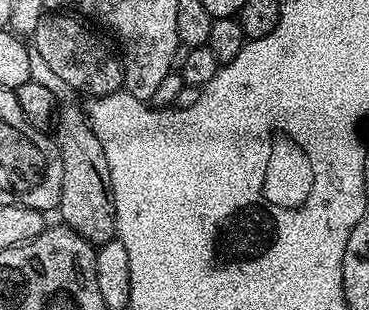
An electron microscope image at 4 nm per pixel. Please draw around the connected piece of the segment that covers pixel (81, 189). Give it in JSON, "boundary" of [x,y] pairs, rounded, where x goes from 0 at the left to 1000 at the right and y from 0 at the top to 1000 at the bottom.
{"boundary":[[[222,335],[182,339],[157,355],[144,394],[144,452],[160,481],[171,529],[165,629],[154,665],[168,723],[184,726],[209,758],[220,758],[266,797],[290,777],[314,774],[312,658],[301,639],[295,577],[295,513],[274,477],[274,448],[252,435],[252,410],[236,381],[236,355]]]}

